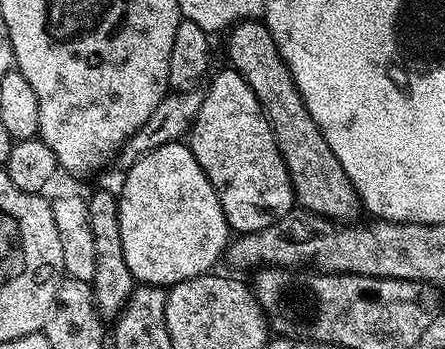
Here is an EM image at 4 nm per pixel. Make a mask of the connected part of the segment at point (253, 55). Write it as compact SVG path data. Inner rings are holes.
M245 19L231 26L228 35L227 64L237 69L246 79L246 83L250 83L254 95L268 116L272 134L278 143L278 151L292 180L295 204L299 208L309 209L312 213L331 217L333 221L341 223L359 218L356 216L362 213L360 194L350 183L346 171L342 171L338 155L330 151L330 143L326 143L318 123L314 123L310 111L306 111L302 95L267 25L260 19Z

